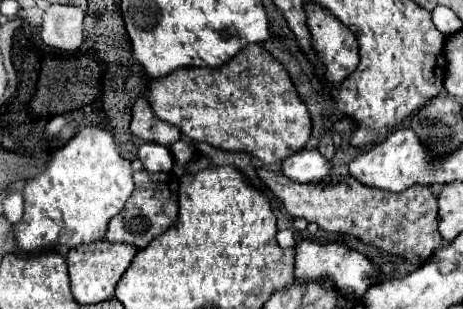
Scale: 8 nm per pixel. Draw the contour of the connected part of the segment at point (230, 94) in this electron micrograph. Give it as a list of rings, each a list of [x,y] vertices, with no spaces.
[[[261,45],[245,47],[227,65],[217,69],[187,67],[173,71],[165,79],[155,79],[151,83],[149,103],[161,121],[177,125],[189,139],[227,151],[245,151],[263,163],[277,163],[301,151],[311,135],[311,115],[299,99],[287,69]]]

